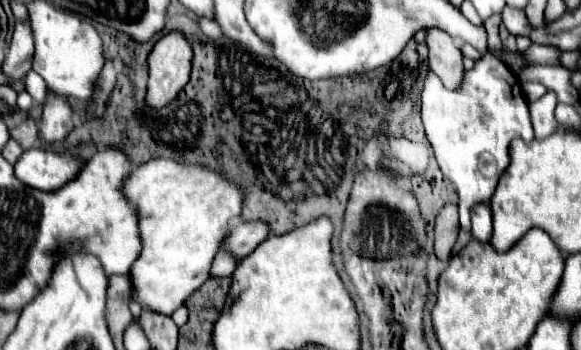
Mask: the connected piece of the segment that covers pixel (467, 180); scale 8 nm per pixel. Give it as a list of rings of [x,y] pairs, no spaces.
[[[484,54],[474,68],[464,74],[464,82],[458,90],[446,90],[440,78],[430,72],[422,92],[422,120],[440,170],[458,192],[460,226],[470,232],[470,208],[490,202],[500,176],[510,164],[510,142],[515,138],[534,140],[520,80],[492,54]]]

